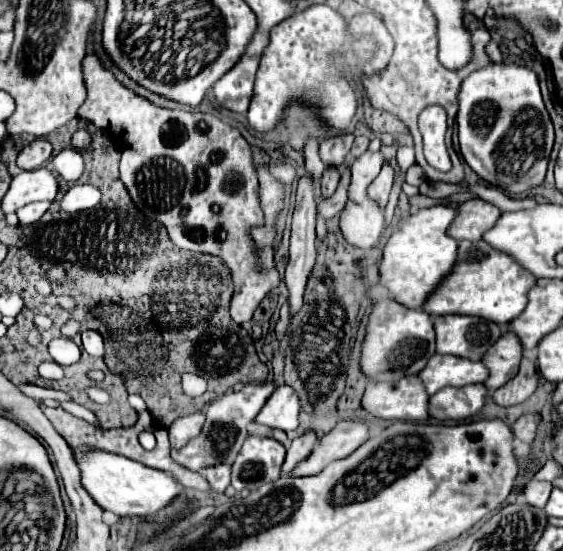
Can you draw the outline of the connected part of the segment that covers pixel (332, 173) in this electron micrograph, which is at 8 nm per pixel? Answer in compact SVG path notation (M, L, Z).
M328 166L320 178L320 186L322 186L322 196L328 198L336 192L338 188L338 182L340 182L340 170L334 168L334 166Z

